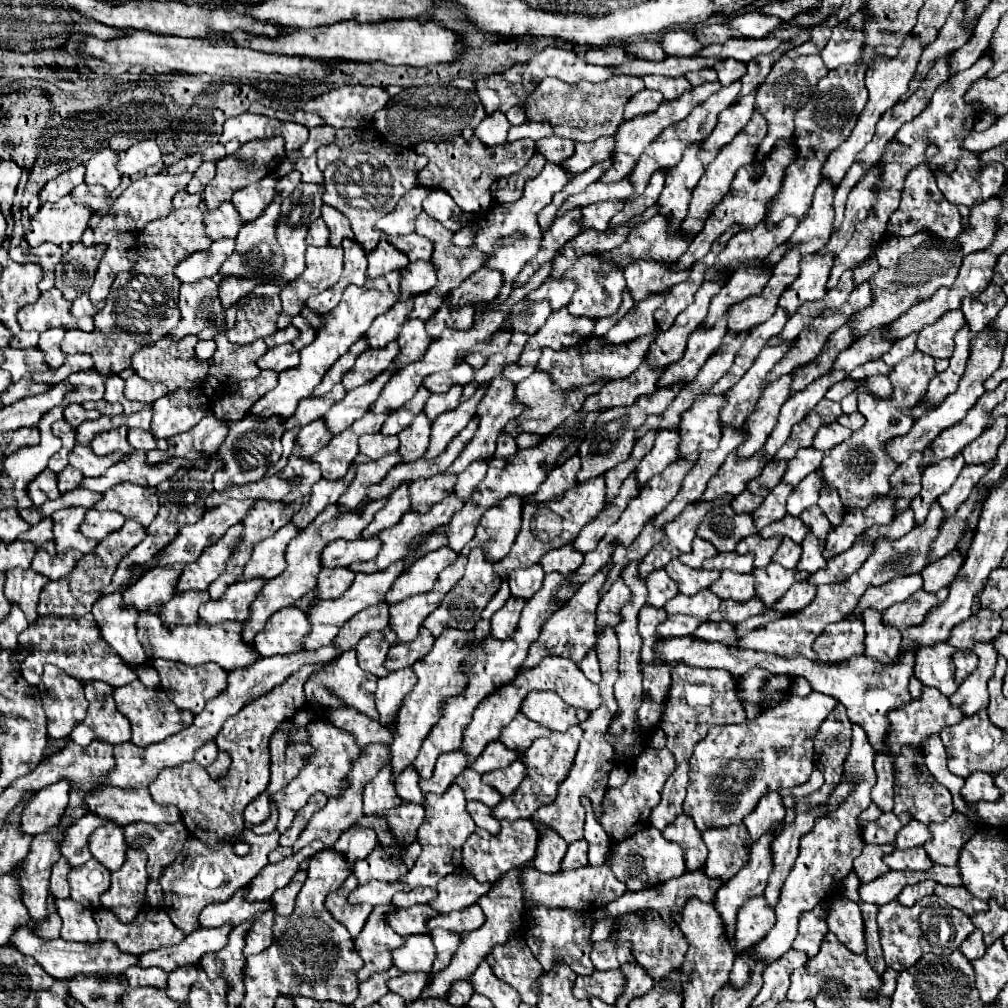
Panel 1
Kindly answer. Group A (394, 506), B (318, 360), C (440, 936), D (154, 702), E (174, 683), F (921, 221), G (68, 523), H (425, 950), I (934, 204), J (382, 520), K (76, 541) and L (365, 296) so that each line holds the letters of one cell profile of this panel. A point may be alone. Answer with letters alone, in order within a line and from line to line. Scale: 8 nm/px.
A J
B L
C
D
E
F I
G K
H

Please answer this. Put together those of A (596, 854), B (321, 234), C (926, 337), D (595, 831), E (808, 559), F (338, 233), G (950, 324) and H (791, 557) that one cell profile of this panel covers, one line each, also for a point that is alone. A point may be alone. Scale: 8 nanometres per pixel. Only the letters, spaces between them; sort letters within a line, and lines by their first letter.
A D
B
C G
E
F
H

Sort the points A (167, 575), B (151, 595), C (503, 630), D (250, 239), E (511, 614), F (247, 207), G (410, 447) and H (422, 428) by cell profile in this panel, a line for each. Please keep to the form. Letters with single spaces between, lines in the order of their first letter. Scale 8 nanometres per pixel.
A B
C E
D
F
G H

